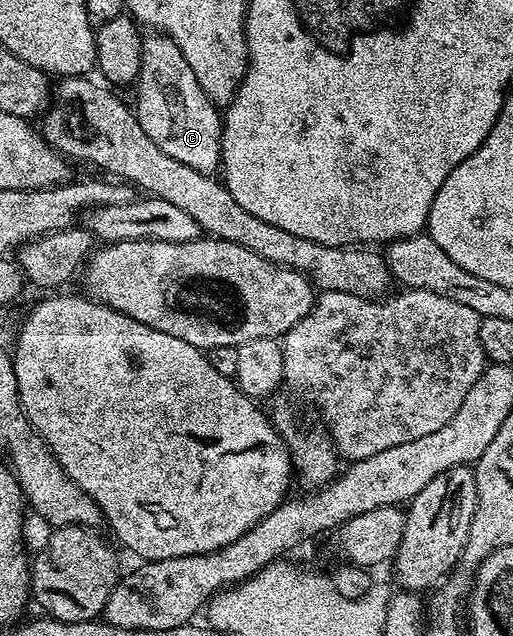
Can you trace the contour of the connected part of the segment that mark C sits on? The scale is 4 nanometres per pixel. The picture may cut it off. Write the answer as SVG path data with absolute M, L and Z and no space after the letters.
M158 31L150 35L143 39L143 62L137 78L139 94L133 100L135 118L141 123L141 131L145 131L169 159L177 159L177 163L185 163L185 167L193 167L193 171L214 174L223 156L220 110L207 98L205 91L201 91L201 83L197 83L193 67L185 63L181 47Z

